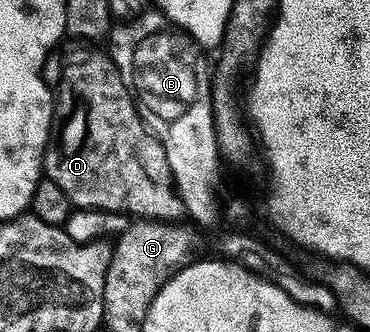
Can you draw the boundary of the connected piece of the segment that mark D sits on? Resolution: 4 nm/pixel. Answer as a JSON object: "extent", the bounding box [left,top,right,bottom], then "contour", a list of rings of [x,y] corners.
{"extent":[44,53,186,224],"contour":[[[106,53],[101,55],[90,55],[87,59],[82,59],[79,63],[74,63],[62,75],[62,88],[57,88],[56,102],[54,105],[54,126],[50,133],[50,143],[46,146],[46,157],[44,160],[44,175],[45,178],[55,182],[67,194],[71,204],[75,208],[85,209],[91,207],[92,209],[100,209],[101,211],[120,211],[124,215],[137,217],[142,221],[165,221],[170,224],[177,224],[178,218],[183,218],[186,215],[186,207],[182,203],[182,199],[178,196],[178,190],[174,188],[174,178],[170,172],[170,166],[166,160],[166,154],[162,148],[161,139],[150,135],[146,132],[147,124],[144,122],[142,116],[139,114],[139,106],[132,94],[131,88],[126,86],[121,80],[120,73],[116,65]]]}

